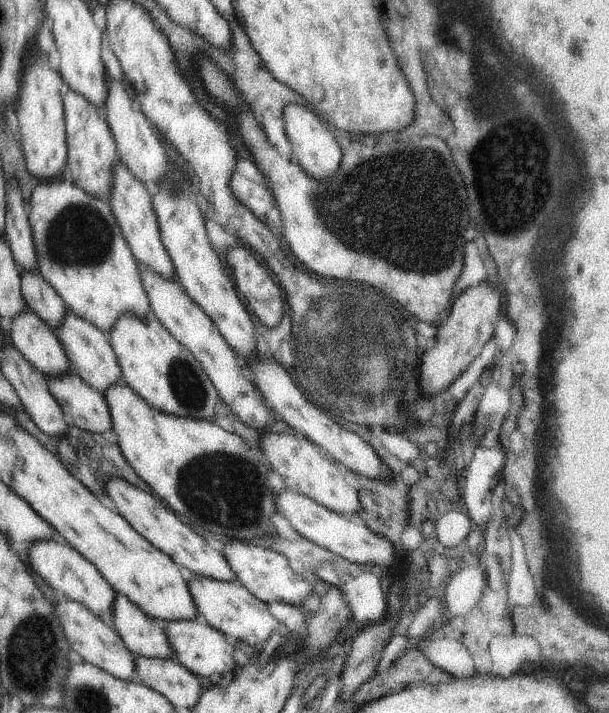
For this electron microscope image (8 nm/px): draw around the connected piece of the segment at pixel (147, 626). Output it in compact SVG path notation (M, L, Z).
M117 594L109 624L115 628L130 652L146 658L173 659L172 646L162 624L156 624L124 594Z

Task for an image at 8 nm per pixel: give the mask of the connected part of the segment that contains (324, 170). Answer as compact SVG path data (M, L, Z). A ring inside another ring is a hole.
M291 103L283 111L284 129L287 139L292 146L293 161L300 166L301 170L311 178L318 181L326 181L334 177L341 166L343 158L343 147L337 142L335 132L328 124L318 117L313 109L306 105Z

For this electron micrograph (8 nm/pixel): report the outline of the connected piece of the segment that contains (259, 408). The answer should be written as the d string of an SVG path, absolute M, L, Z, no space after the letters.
M138 263L138 270L142 276L144 290L150 300L150 310L154 316L165 326L174 338L183 344L202 365L204 372L214 384L221 401L232 410L242 424L248 428L266 431L264 425L274 422L273 410L262 400L250 380L246 380L242 366L237 361L233 349L222 337L214 322L204 311L188 296L183 285L173 278L162 278L162 274L156 274L146 264Z

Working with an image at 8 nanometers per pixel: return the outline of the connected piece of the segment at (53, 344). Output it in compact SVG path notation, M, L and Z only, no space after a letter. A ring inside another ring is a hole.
M26 310L10 320L8 326L13 345L42 374L54 378L72 371L56 334L36 312Z

